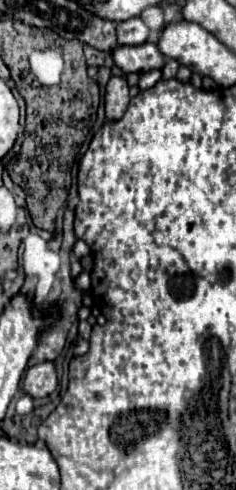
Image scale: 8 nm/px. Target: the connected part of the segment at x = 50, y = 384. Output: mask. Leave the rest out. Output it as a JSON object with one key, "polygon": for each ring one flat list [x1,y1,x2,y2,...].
{"polygon":[[42,362,36,366,30,366,26,370,22,388,26,394,30,394,32,398,44,398,48,394,52,394,58,386,58,378,56,378,56,370,52,362]]}

